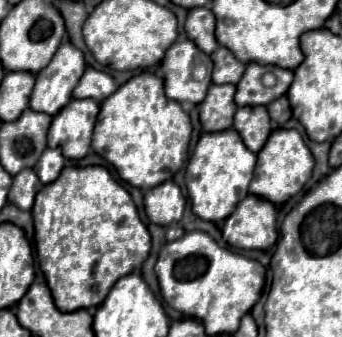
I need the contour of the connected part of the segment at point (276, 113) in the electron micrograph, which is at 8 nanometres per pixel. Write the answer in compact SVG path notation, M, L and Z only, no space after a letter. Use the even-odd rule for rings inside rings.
M281 96L281 98L273 100L273 102L267 106L267 110L269 110L269 116L271 116L271 120L273 120L275 124L283 124L283 122L287 122L287 120L291 118L291 106L289 106L287 96Z

